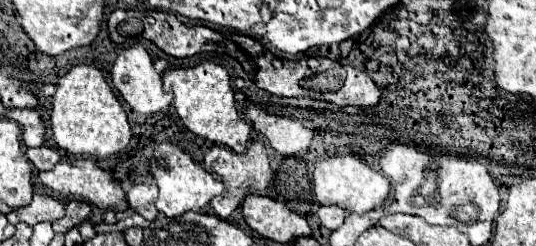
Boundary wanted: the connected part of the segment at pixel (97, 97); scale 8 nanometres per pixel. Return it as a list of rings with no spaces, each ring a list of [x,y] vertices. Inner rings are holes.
[[[75,65],[59,79],[57,91],[53,95],[51,129],[53,139],[61,149],[75,155],[93,157],[109,157],[125,149],[133,137],[127,113],[111,89],[105,71],[91,65]]]

